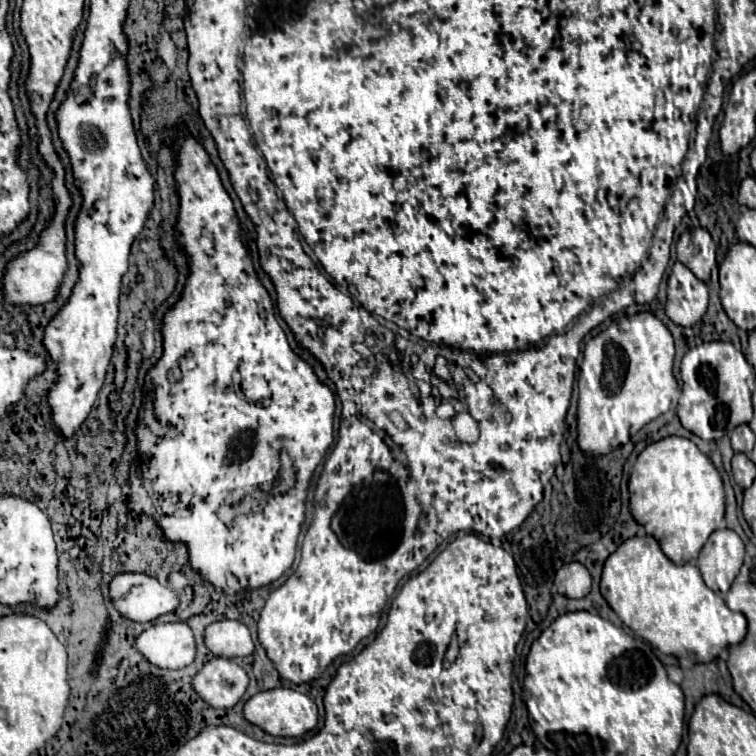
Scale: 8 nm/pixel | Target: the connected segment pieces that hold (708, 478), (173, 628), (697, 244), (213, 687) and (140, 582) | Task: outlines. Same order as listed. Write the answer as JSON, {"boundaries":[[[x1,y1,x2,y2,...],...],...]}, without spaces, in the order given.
{"boundaries":[[[668,436,646,446,630,476,630,512,638,524,654,536,662,552,674,564,688,564,698,558,706,536,724,520,724,486,714,464,694,442,682,436]],[[186,622,152,624,138,636,136,646,158,668,178,670,190,666,196,658,196,640]],[[704,228,688,230,680,236,678,246,678,262,686,264,698,276,698,280,710,280,712,268,716,268,716,246]],[[212,658,194,676,192,686,212,708,232,708,242,700,248,682,248,674,234,660]],[[118,574,110,582,110,598,122,616,134,622,154,622,156,618,174,612,180,596,146,574]]]}

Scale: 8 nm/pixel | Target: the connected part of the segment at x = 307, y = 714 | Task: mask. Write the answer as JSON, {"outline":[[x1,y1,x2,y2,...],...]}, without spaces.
{"outline":[[274,688,274,690,254,694,244,704,244,718,250,724,260,726,264,732,268,732,272,736,296,738,296,736,306,734,308,730,312,730,318,724,318,710,316,710,316,704,306,694,300,694,290,688]]}

